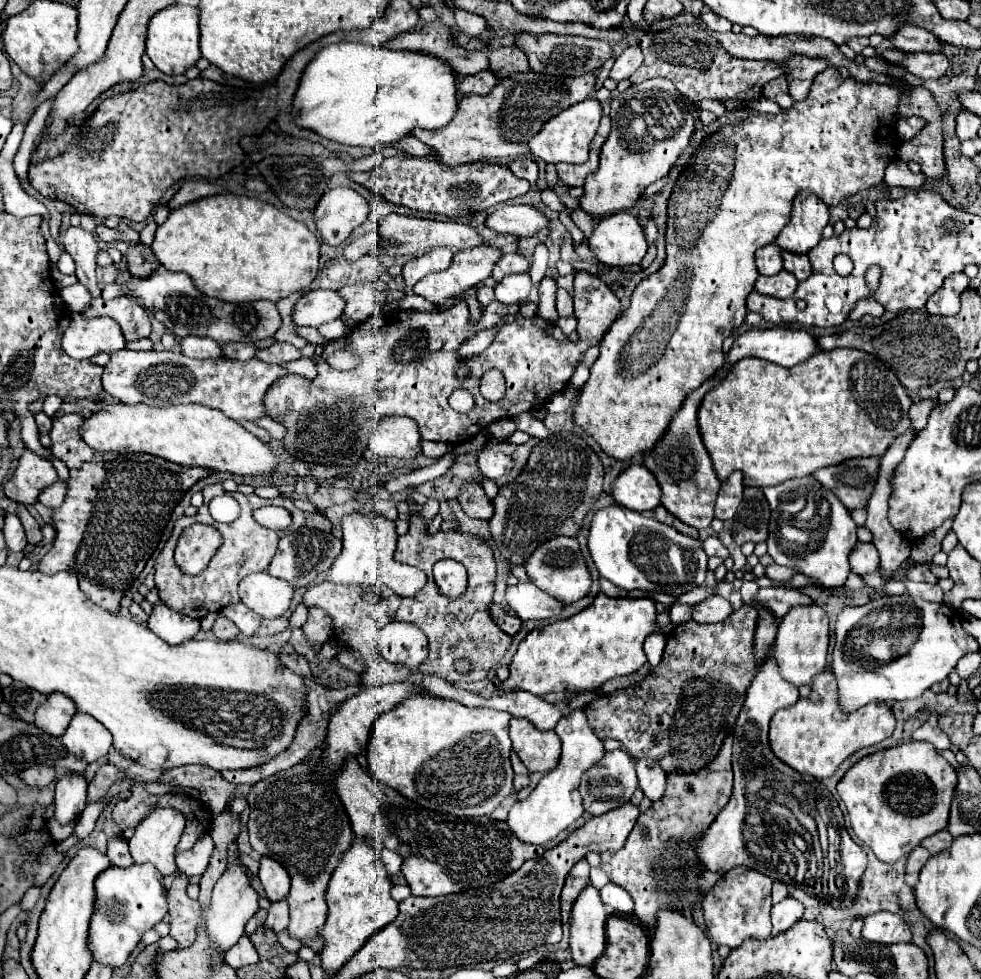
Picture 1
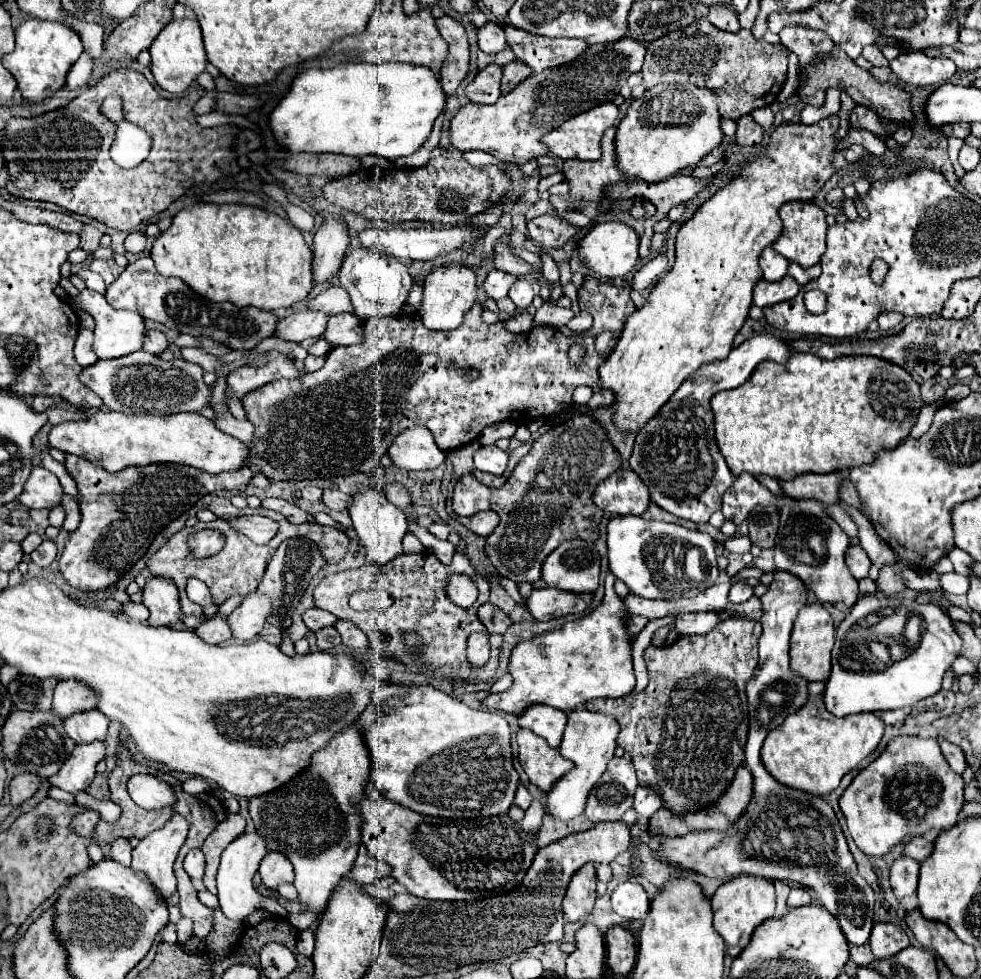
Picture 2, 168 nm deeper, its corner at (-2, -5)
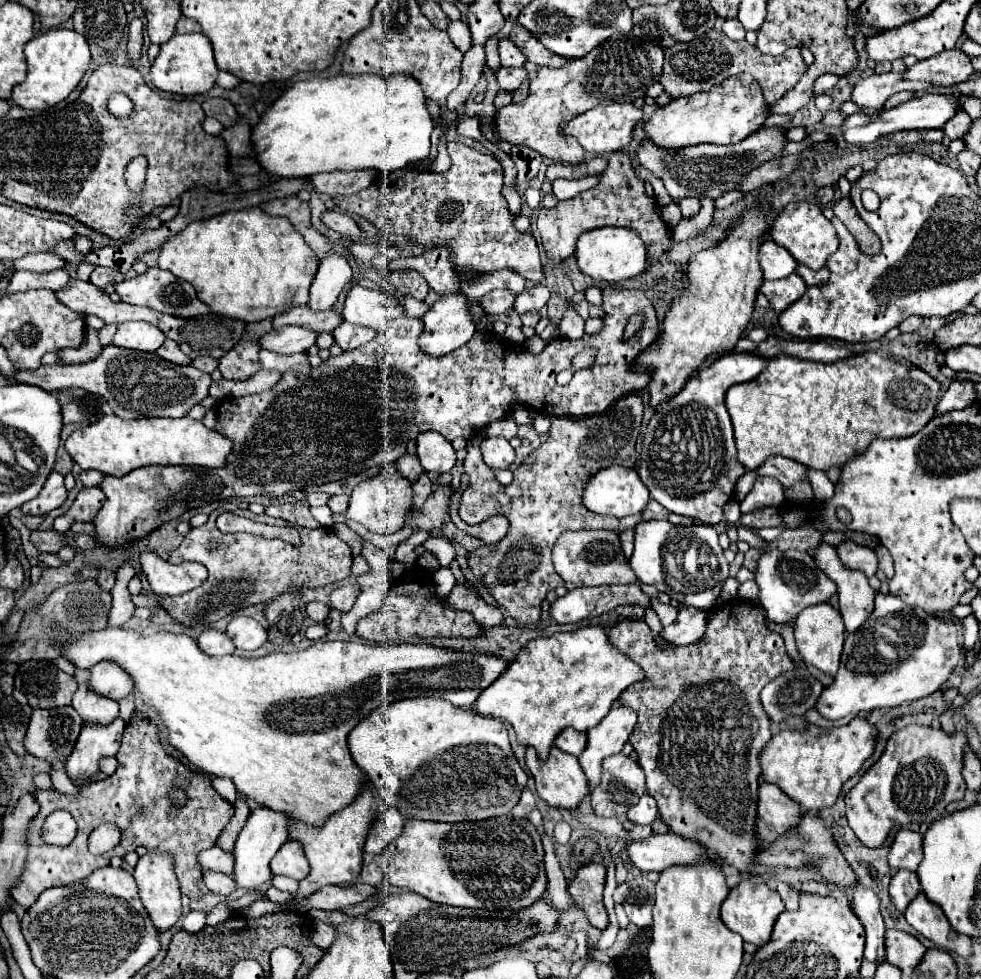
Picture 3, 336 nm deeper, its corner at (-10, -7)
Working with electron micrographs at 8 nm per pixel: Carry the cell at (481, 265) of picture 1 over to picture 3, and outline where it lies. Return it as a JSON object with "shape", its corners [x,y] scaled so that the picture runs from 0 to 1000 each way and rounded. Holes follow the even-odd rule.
{"shape":[[[472,301],[445,305],[445,309],[433,320],[431,330],[427,356],[437,365],[452,365],[470,352],[476,352],[486,336]]]}

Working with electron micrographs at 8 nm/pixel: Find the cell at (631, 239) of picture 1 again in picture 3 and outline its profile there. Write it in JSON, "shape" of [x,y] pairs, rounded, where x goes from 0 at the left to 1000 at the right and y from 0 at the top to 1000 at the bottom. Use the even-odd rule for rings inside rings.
{"shape":[[[611,232],[590,240],[586,250],[586,265],[590,277],[598,283],[609,287],[631,289],[651,281],[657,275],[657,250],[651,240],[647,240],[647,236],[639,232]]]}

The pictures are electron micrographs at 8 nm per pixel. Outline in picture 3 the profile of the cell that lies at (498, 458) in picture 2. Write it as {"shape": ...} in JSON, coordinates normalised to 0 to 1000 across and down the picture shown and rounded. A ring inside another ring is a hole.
{"shape":[[[494,446],[490,453],[490,465],[501,479],[519,479],[525,469],[523,457],[513,446]]]}

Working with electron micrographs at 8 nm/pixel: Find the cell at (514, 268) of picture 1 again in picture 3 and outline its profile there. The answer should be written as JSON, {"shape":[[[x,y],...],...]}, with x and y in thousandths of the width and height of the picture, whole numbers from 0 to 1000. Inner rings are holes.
{"shape":[[[507,295],[507,297],[501,297],[490,303],[490,312],[492,312],[494,320],[498,320],[498,322],[521,318],[523,307],[525,307],[525,301],[517,295]]]}

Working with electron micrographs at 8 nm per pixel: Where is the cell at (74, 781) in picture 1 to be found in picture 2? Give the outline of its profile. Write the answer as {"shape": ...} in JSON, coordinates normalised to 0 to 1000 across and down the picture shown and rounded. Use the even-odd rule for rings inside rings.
{"shape":[[[78,761],[72,773],[68,775],[68,781],[60,785],[56,794],[50,794],[50,800],[68,808],[68,810],[81,810],[87,808],[95,794],[97,794],[97,781],[107,773],[107,761]]]}

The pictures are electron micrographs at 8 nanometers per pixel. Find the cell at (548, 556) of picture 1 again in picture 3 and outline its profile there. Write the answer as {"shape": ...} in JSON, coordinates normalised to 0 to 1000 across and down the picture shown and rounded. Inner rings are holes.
{"shape":[[[621,540],[576,542],[564,559],[564,577],[566,577],[566,583],[574,589],[574,593],[582,596],[586,600],[651,596],[649,587],[643,583],[641,573],[635,565],[631,544],[621,542]]]}

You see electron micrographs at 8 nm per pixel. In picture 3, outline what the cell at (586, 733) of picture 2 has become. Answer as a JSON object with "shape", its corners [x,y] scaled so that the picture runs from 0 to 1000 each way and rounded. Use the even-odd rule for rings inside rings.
{"shape":[[[627,720],[611,741],[598,747],[598,763],[590,771],[590,777],[600,796],[602,806],[607,804],[607,800],[611,800],[613,777],[617,775],[617,771],[627,771],[635,765],[637,757],[647,745],[647,739],[649,739],[649,728],[645,724]]]}

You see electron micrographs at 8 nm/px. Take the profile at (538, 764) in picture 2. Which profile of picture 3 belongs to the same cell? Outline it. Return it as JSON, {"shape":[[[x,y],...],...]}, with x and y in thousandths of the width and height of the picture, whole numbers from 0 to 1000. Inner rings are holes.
{"shape":[[[568,763],[558,779],[549,779],[545,767],[537,765],[537,783],[547,800],[549,814],[562,824],[586,826],[600,812],[600,800],[590,775]]]}

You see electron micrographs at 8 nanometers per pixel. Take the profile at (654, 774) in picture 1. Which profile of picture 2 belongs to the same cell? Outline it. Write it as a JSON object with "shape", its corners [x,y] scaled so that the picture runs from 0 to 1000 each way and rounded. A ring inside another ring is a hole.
{"shape":[[[649,804],[647,808],[647,818],[645,818],[645,826],[649,828],[651,837],[662,837],[672,824],[676,822],[672,810],[664,804]]]}

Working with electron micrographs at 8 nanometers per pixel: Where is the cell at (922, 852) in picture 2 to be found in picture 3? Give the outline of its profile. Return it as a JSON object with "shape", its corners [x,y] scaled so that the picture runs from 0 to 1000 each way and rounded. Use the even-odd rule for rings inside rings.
{"shape":[[[927,847],[914,849],[906,867],[906,875],[904,875],[906,886],[935,890],[939,875],[941,875],[941,853]]]}

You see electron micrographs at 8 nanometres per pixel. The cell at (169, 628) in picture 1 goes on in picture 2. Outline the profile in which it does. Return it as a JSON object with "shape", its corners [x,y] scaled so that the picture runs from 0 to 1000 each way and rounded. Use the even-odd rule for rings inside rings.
{"shape":[[[156,589],[146,600],[146,618],[154,624],[150,632],[154,640],[185,640],[187,624],[182,618],[182,606],[174,593]]]}

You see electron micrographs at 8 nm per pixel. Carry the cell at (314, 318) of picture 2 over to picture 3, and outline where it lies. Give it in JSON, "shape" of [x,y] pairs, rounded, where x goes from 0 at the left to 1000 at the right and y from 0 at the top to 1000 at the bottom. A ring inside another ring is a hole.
{"shape":[[[286,334],[276,336],[264,346],[264,354],[278,359],[282,363],[299,363],[311,361],[317,352],[321,352],[323,340],[313,338],[309,334]]]}

